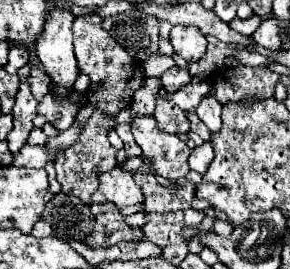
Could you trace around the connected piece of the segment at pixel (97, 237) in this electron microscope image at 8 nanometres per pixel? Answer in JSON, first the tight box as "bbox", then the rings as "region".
{"bbox":[85,202,143,246],"region":[[[111,202],[91,204],[91,212],[95,214],[95,230],[85,238],[89,246],[93,244],[113,244],[119,240],[138,242],[142,240],[143,232],[140,227],[130,227],[123,222],[121,212]]]}

